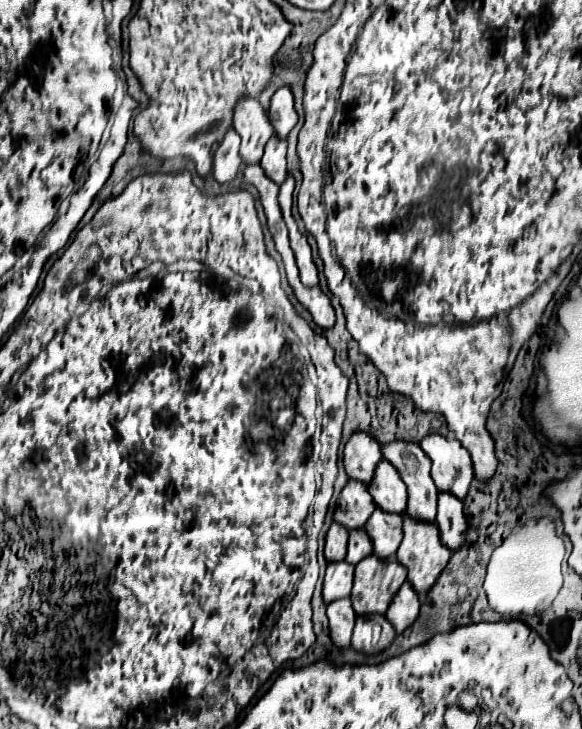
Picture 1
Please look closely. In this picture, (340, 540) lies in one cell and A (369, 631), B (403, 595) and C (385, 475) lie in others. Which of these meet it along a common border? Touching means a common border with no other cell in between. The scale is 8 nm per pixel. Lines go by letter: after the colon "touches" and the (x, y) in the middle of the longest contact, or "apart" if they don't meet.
A: apart
B: apart
C: apart

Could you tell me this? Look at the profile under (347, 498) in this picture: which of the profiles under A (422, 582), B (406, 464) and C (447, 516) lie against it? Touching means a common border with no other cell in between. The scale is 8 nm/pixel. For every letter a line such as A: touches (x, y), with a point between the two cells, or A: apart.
A: apart
B: apart
C: apart

